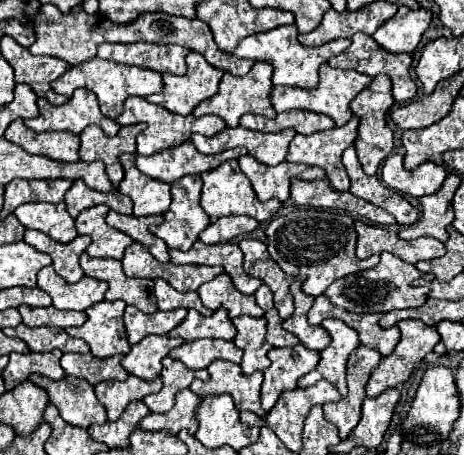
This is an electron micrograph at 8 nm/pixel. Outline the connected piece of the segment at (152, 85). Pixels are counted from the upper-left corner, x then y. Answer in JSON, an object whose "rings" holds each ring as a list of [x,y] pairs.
{"rings":[[[91,59],[91,61],[85,61],[83,65],[75,65],[75,67],[69,67],[67,73],[63,77],[59,77],[59,81],[55,81],[53,89],[61,95],[67,95],[71,97],[73,91],[77,87],[85,87],[89,91],[93,91],[99,99],[99,105],[101,105],[101,111],[115,119],[121,111],[123,111],[123,101],[129,97],[129,95],[139,95],[139,97],[147,97],[151,93],[159,93],[163,89],[163,79],[157,71],[149,71],[149,69],[143,69],[143,67],[129,67],[129,65],[119,65],[119,63],[113,63],[113,61],[105,61],[105,59]]]}

